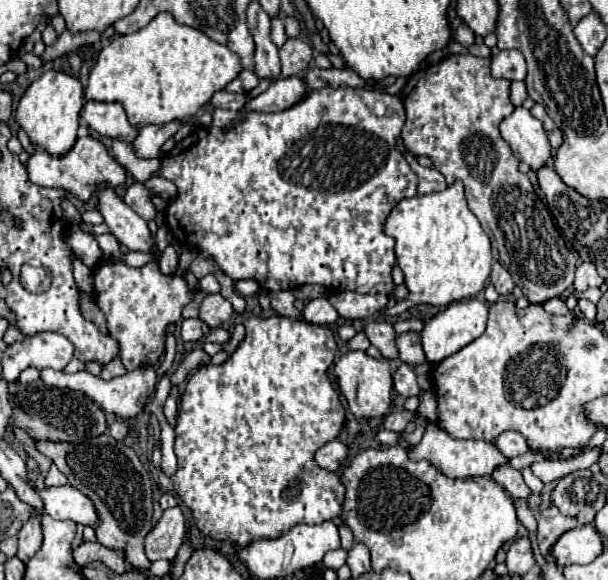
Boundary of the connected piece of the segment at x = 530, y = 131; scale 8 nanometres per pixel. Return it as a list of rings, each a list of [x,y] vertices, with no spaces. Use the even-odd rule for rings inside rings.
[[[516,108],[500,122],[500,136],[512,148],[518,160],[524,160],[532,170],[538,170],[552,156],[550,142],[542,128],[526,108]]]

